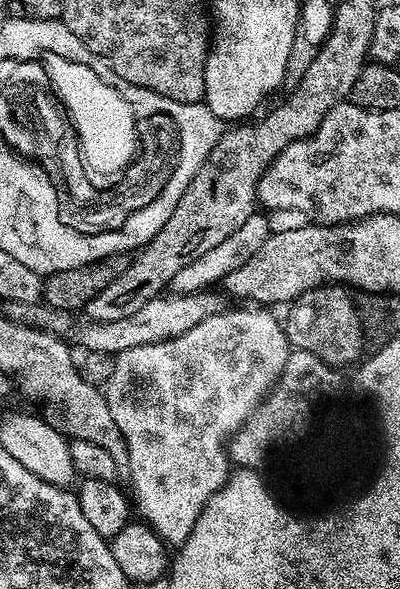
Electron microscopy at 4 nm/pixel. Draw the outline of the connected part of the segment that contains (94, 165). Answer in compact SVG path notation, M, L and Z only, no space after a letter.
M55 53L41 56L44 76L51 81L65 105L76 129L84 168L91 174L118 176L133 161L139 147L135 129L135 109L118 88L105 84L93 69L77 62L65 61Z

